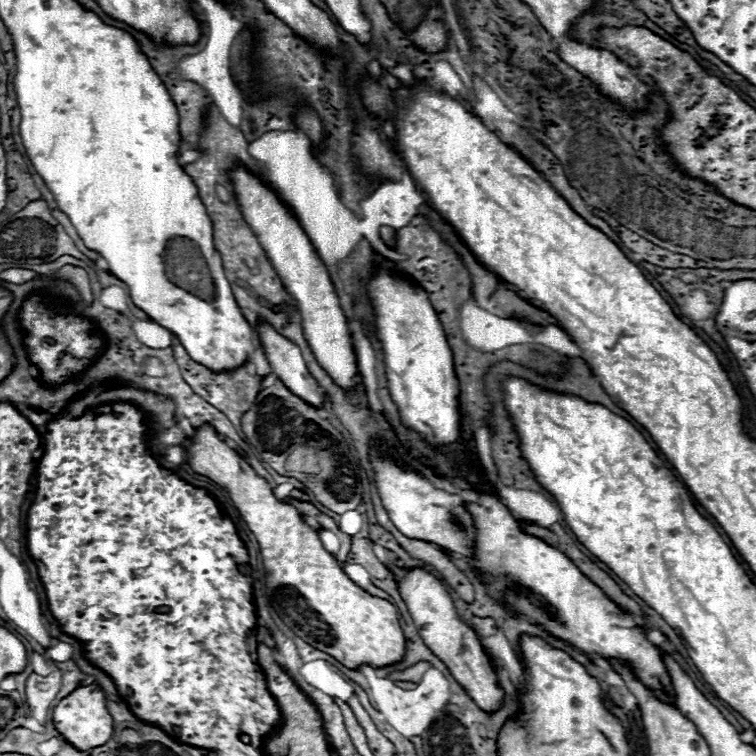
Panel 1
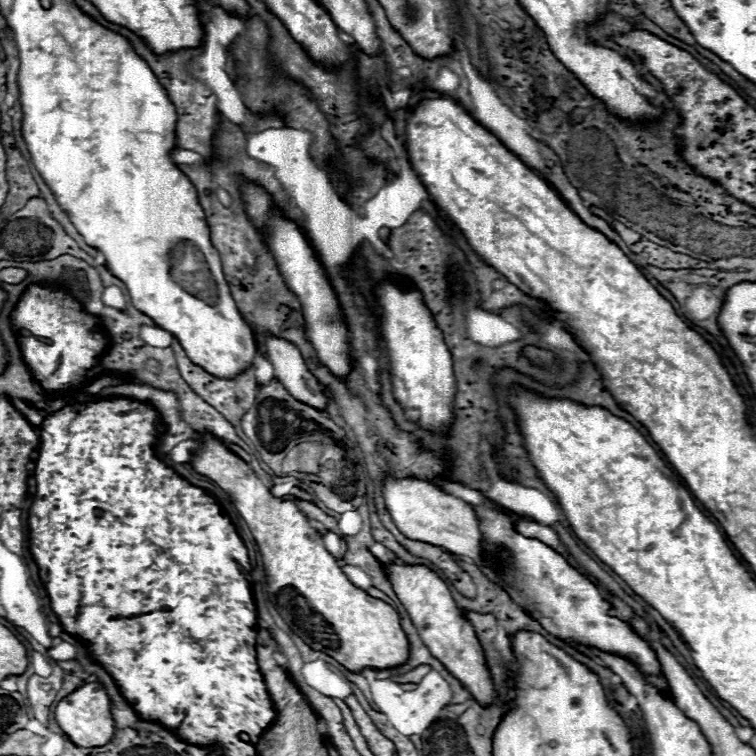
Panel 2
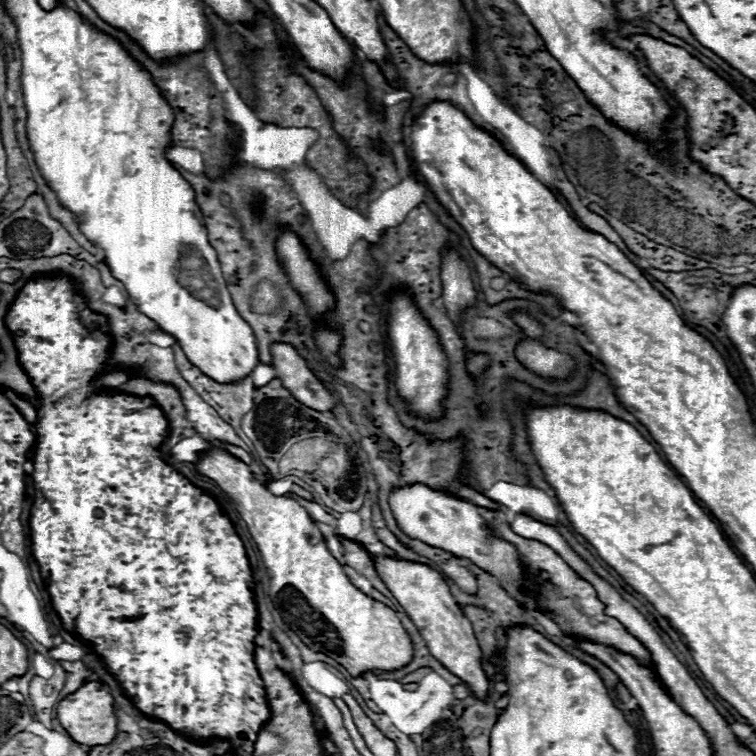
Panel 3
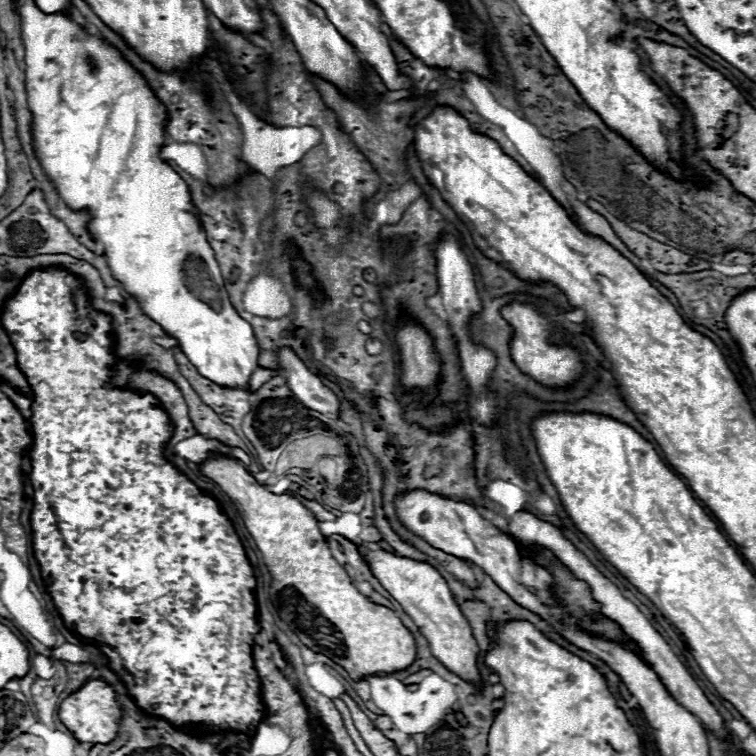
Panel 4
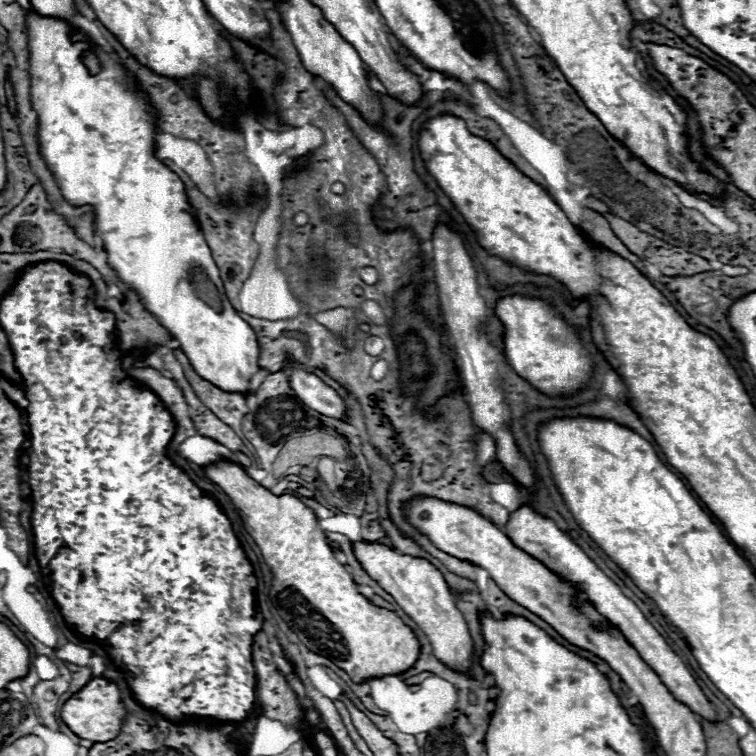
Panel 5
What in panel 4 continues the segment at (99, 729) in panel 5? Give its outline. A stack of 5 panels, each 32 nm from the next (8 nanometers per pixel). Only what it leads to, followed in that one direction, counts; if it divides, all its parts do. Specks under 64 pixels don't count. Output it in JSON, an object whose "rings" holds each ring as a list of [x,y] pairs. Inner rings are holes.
{"rings":[[[90,680],[84,684],[78,692],[70,694],[58,710],[58,718],[62,724],[80,740],[80,742],[92,742],[92,744],[106,744],[116,738],[122,718],[122,708],[116,698],[114,686],[106,684],[104,680]]]}

